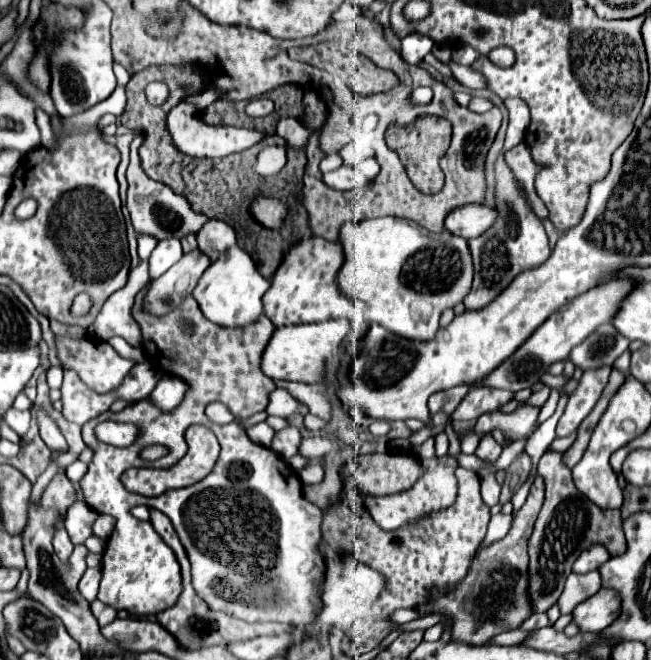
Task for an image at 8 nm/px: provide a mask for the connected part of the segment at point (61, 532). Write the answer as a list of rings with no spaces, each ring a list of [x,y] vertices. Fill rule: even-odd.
[[[63,522],[57,526],[55,538],[53,538],[53,546],[55,546],[55,552],[57,552],[59,560],[61,560],[63,564],[69,564],[69,556],[71,556],[71,552],[73,552],[73,544],[71,544],[67,532],[65,532]]]

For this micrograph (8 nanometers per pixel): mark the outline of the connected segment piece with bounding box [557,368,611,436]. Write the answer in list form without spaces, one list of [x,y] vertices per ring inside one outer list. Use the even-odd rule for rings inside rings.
[[[599,368],[599,370],[587,370],[581,376],[579,386],[569,396],[565,412],[559,418],[557,436],[569,436],[571,432],[575,432],[579,428],[581,420],[585,420],[585,416],[597,404],[601,392],[609,380],[609,372],[611,372],[611,368]]]

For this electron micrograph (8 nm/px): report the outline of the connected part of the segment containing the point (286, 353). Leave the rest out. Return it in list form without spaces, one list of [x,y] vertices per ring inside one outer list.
[[[365,308],[361,310],[349,310],[343,318],[331,318],[323,322],[303,322],[299,326],[283,326],[277,328],[261,356],[261,370],[271,380],[293,380],[293,382],[305,382],[315,384],[323,378],[323,368],[327,356],[333,352],[333,348],[341,348],[341,344],[335,346],[337,340],[347,338],[355,332],[355,336],[361,336],[369,329],[370,323],[365,320]]]

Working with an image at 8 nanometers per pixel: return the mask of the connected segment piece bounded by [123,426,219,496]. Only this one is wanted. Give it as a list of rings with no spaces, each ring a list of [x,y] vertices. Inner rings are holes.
[[[191,426],[187,430],[187,444],[189,444],[189,452],[171,468],[165,470],[153,470],[153,468],[131,468],[123,474],[123,484],[129,492],[137,492],[137,494],[145,494],[145,496],[159,496],[165,490],[173,490],[173,488],[185,488],[185,486],[193,486],[199,480],[203,480],[215,466],[215,460],[219,456],[219,442],[215,438],[215,434],[209,428],[203,426]]]

